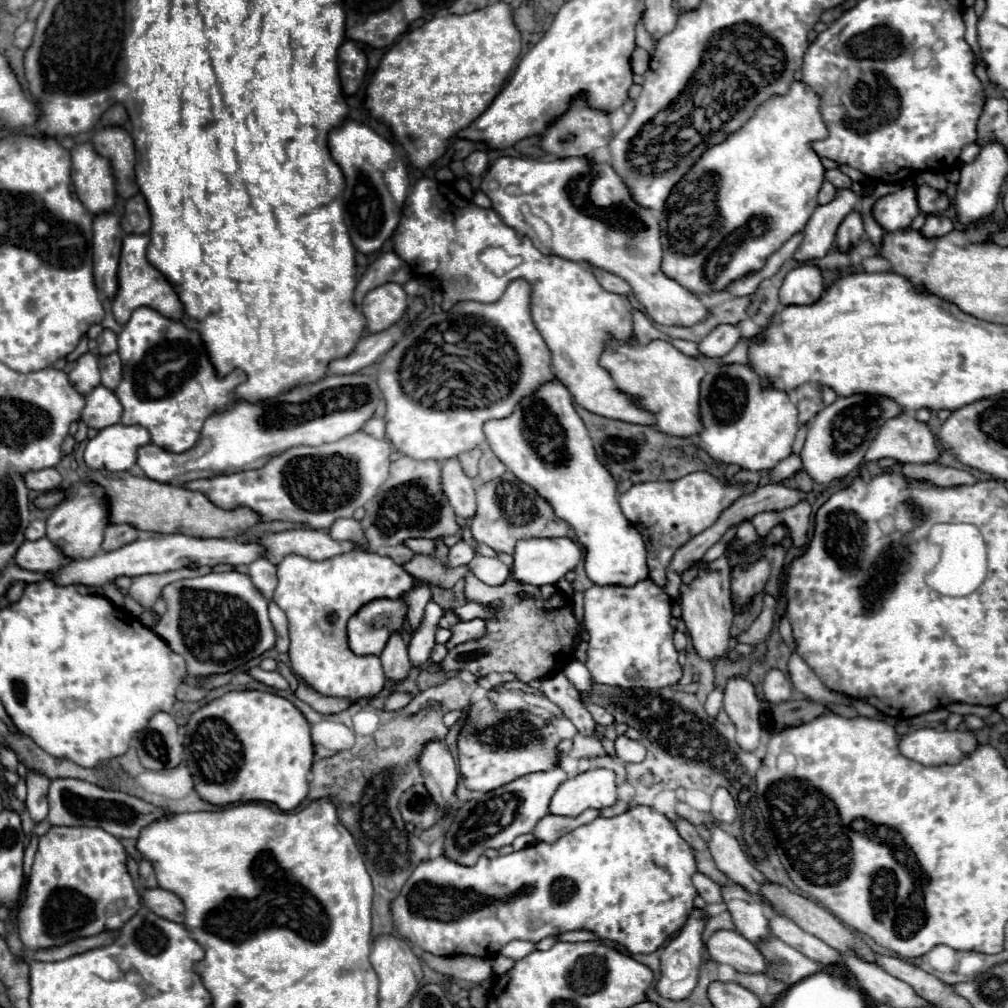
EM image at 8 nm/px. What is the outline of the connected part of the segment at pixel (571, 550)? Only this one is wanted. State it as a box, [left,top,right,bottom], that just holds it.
[511,538,583,586]

